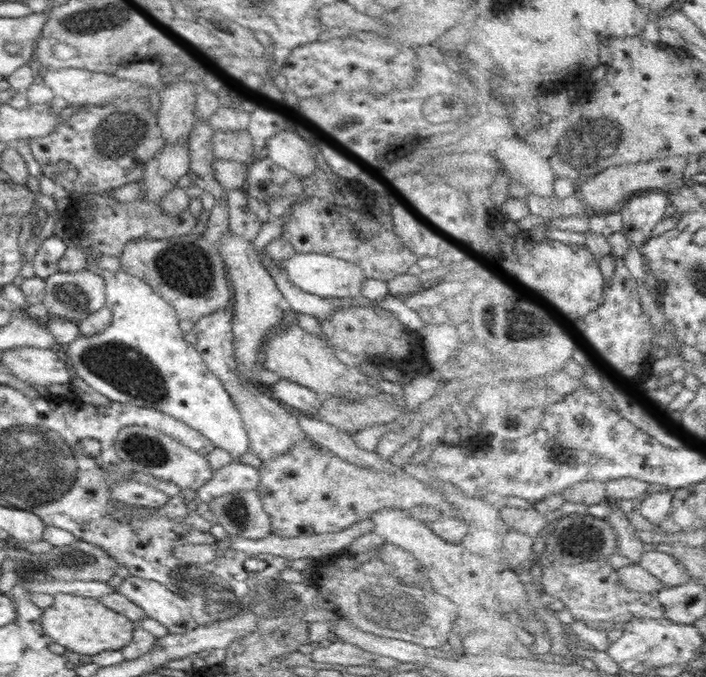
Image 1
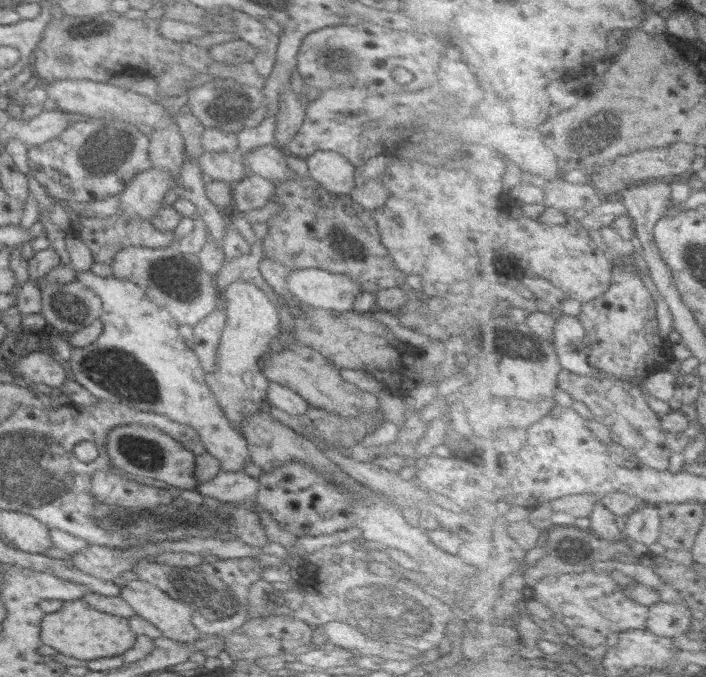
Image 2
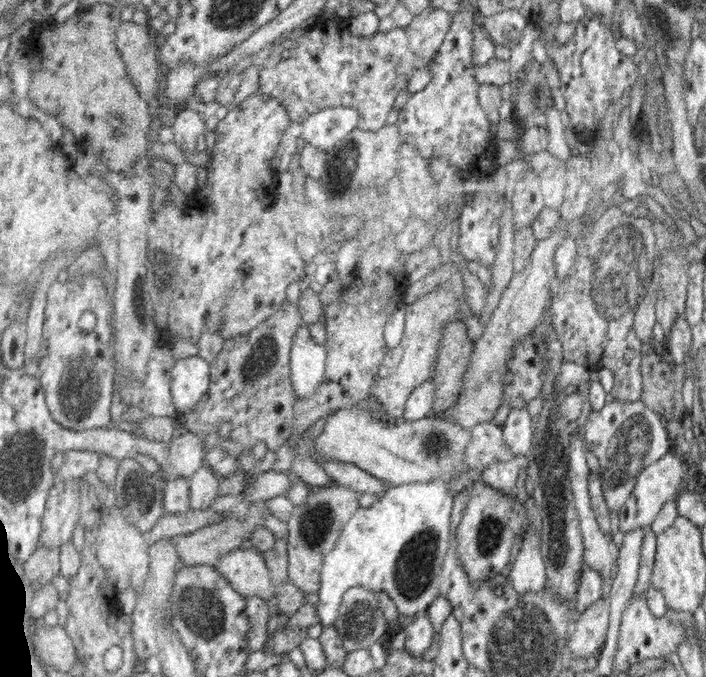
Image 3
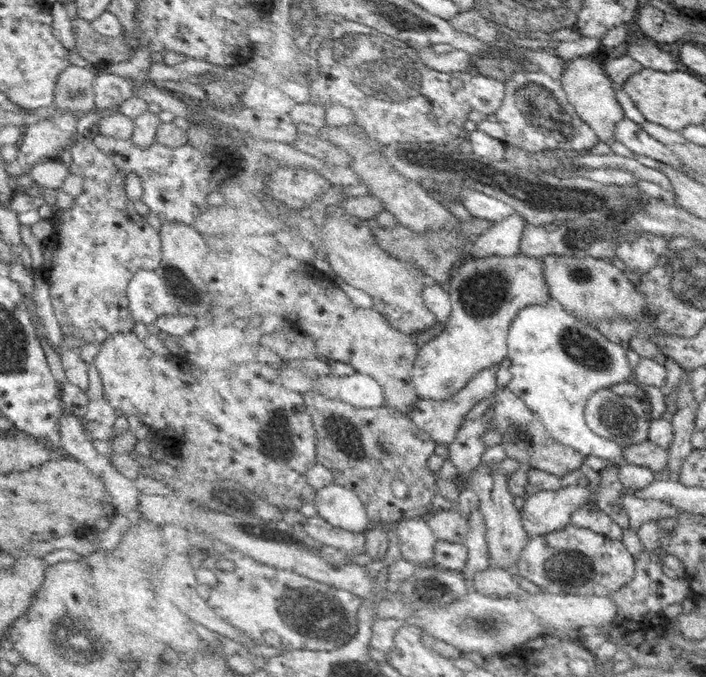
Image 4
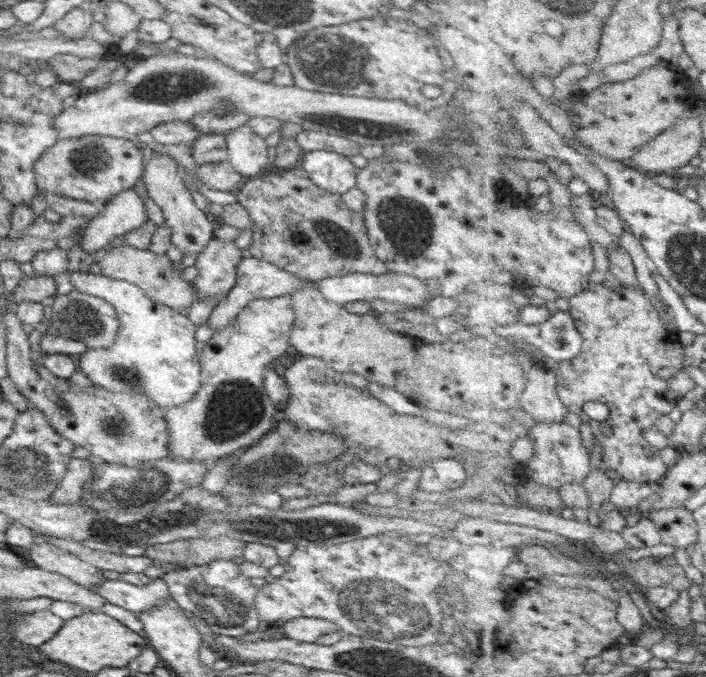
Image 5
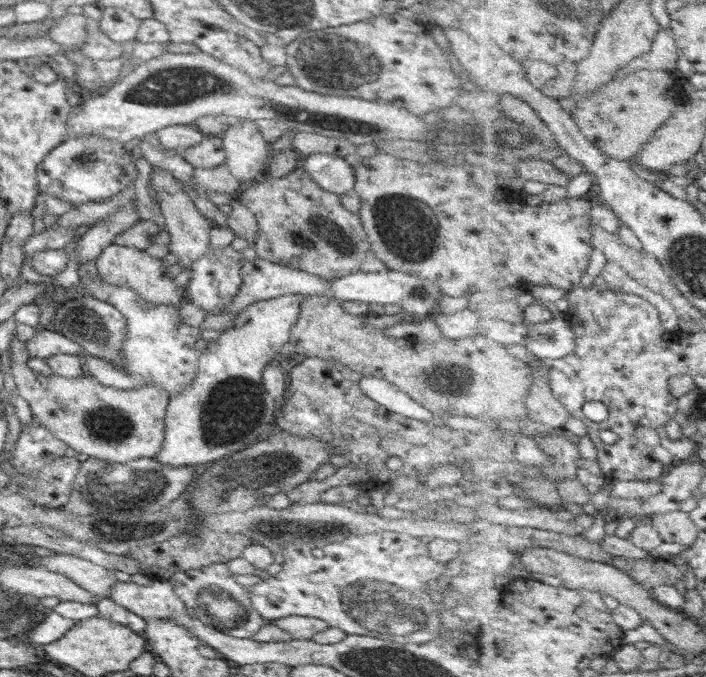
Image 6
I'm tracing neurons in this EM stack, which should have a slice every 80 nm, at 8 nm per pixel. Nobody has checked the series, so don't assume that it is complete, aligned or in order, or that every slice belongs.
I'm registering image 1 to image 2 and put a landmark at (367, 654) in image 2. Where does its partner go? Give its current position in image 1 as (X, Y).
(369, 651)

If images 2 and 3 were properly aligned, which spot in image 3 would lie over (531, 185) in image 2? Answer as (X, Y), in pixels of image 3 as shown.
(179, 180)

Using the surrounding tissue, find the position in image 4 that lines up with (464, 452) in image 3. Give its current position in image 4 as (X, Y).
(496, 270)

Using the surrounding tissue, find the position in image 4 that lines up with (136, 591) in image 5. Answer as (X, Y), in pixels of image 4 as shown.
(617, 136)

